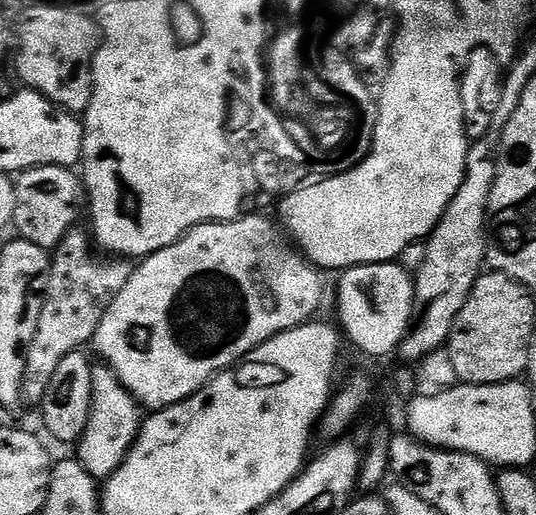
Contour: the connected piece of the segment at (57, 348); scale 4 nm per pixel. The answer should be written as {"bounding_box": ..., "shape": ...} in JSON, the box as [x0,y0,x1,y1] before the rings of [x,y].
{"bounding_box":[22,228,134,404],"shape":[[[82,228],[69,230],[50,254],[50,275],[42,299],[40,324],[36,324],[36,336],[32,340],[32,348],[28,348],[28,360],[24,368],[22,396],[27,403],[41,404],[52,375],[64,361],[64,356],[93,343],[96,328],[100,328],[100,320],[104,320],[104,312],[120,288],[124,288],[124,284],[128,284],[134,275],[134,266],[127,259],[106,256],[101,262],[97,256],[92,249],[91,235],[87,231],[85,234]]]}

